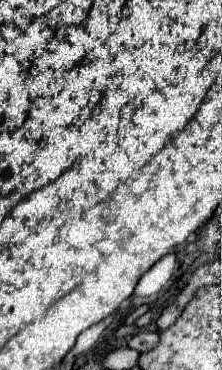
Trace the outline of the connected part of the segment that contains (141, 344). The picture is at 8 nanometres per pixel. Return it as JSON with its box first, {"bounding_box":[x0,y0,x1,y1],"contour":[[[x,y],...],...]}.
{"bounding_box":[128,332,158,352],"contour":[[[138,332],[128,340],[128,346],[142,352],[142,350],[152,350],[152,346],[156,346],[156,342],[158,342],[156,332]]]}

